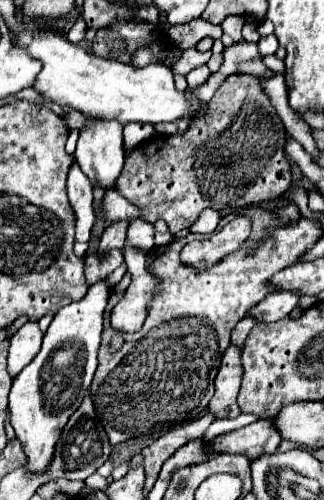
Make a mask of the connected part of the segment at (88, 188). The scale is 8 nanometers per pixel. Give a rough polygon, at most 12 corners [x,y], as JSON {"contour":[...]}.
{"contour":[[74,164],[68,200],[76,216],[76,240],[88,242],[94,226],[92,184]]}

